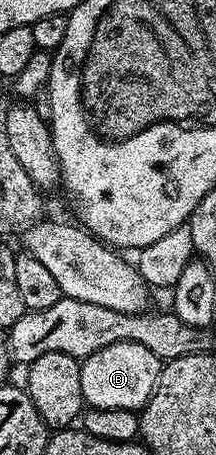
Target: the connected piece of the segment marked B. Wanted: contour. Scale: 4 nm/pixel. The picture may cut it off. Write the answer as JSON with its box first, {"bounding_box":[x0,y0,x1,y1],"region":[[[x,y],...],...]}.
{"bounding_box":[81,343,164,411],"region":[[[109,343],[109,347],[101,347],[101,351],[93,351],[93,355],[82,358],[81,395],[84,406],[93,409],[120,409],[121,411],[142,410],[153,395],[155,384],[162,371],[164,362],[160,361],[149,347],[141,347],[141,343]]]}

